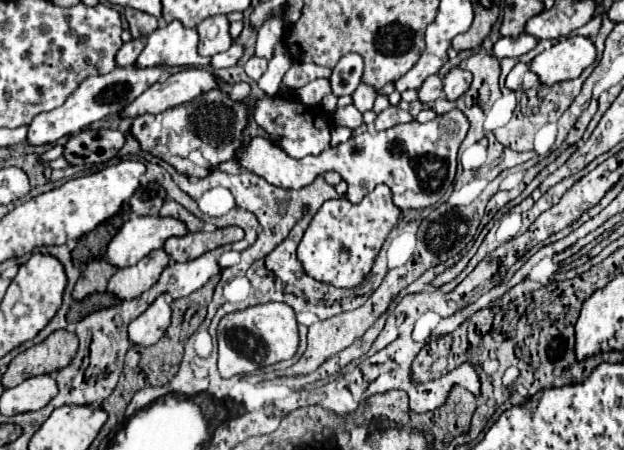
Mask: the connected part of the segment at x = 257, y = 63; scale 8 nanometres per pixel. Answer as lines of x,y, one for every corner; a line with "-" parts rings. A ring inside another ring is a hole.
252,57
252,59
244,65
244,71
246,71
246,75
248,75
250,79
258,81
258,79
262,77
262,73
266,71
266,67
268,67
268,61
266,61
266,59
262,59
262,57

